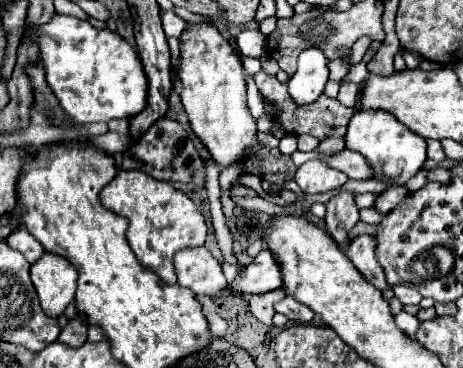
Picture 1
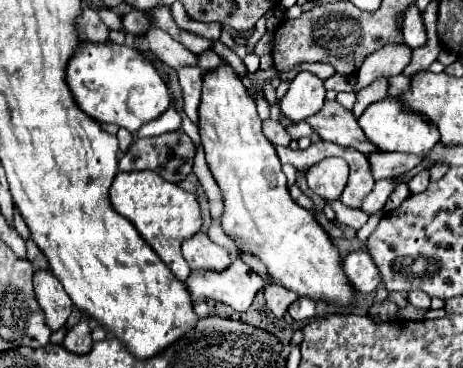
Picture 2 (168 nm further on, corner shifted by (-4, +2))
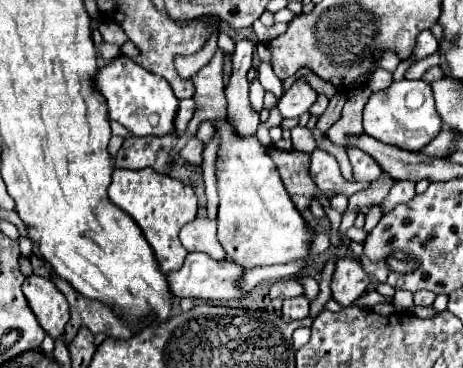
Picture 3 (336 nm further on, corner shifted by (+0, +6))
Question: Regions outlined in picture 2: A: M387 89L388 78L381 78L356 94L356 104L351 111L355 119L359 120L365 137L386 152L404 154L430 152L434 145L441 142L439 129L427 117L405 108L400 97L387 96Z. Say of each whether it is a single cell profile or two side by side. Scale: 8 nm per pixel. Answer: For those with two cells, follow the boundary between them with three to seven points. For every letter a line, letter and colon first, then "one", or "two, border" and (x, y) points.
A: two, border (386, 96), (372, 102), (361, 113), (359, 119)

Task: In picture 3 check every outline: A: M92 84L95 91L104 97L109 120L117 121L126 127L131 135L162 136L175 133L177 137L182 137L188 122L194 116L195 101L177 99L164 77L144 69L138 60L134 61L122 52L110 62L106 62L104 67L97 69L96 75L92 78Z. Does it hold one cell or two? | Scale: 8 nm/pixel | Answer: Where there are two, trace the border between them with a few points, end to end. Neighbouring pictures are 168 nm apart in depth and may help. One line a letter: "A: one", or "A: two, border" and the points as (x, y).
A: two, border (179, 100), (172, 121), (173, 132)

